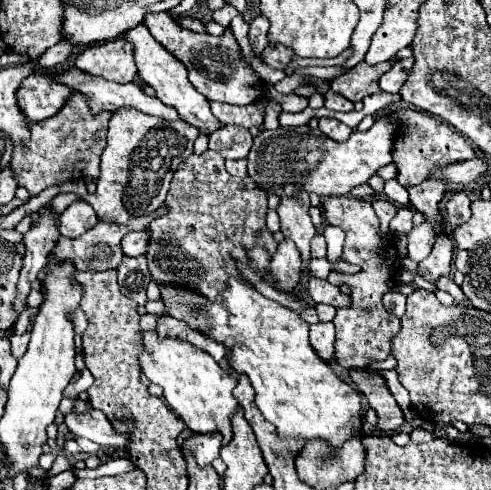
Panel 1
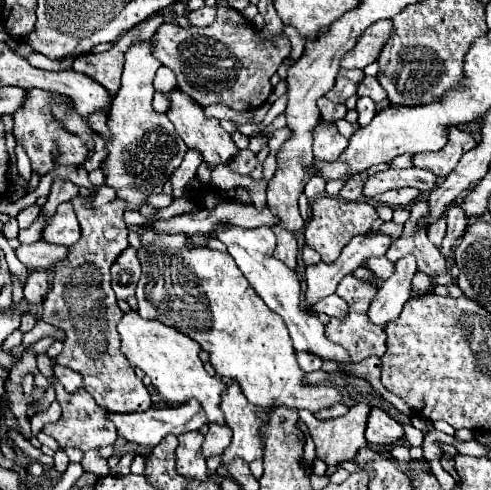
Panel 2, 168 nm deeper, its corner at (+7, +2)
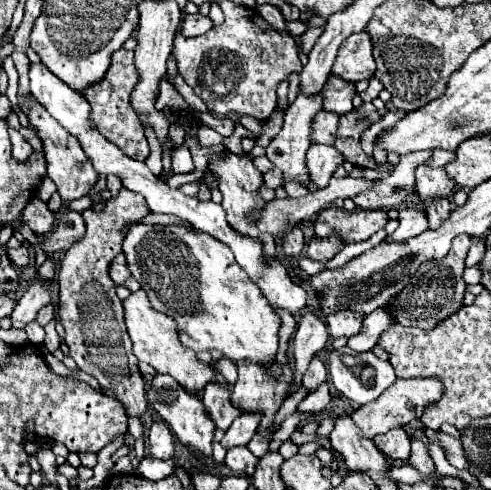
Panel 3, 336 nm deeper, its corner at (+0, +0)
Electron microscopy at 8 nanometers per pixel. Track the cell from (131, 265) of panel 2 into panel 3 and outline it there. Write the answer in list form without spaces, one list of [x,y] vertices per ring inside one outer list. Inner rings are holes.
[[[120,253],[120,255],[116,257],[116,261],[112,261],[110,277],[112,277],[112,281],[114,281],[116,285],[124,285],[124,283],[132,277],[132,275],[130,275],[130,269],[128,269],[128,265],[126,265],[124,253]]]

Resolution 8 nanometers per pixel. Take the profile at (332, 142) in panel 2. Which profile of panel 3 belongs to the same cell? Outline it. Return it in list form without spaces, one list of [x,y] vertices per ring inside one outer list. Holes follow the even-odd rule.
[[[314,143],[308,149],[308,157],[306,157],[306,165],[308,171],[312,175],[312,181],[318,187],[328,185],[332,173],[344,163],[344,155],[336,151],[334,145],[322,145],[322,143]]]

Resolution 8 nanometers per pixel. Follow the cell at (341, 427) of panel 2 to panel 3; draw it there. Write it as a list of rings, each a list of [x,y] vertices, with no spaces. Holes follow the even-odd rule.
[[[398,379],[390,389],[386,389],[384,395],[380,395],[376,401],[366,403],[362,407],[358,407],[350,417],[354,421],[354,425],[364,433],[366,439],[372,439],[376,435],[388,433],[394,427],[402,427],[406,423],[410,423],[412,419],[420,417],[424,411],[424,405],[438,401],[438,397],[442,395],[442,385],[436,379]]]

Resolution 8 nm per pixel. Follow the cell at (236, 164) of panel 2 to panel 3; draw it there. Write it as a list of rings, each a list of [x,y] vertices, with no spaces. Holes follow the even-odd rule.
[[[270,169],[270,171],[264,173],[264,185],[266,185],[266,187],[276,189],[276,187],[280,187],[282,183],[284,183],[284,181],[282,181],[282,173],[280,173],[280,169]]]

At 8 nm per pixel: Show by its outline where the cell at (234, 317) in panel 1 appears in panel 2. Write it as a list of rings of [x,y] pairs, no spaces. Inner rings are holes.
[[[129,225],[129,231],[137,233],[141,241],[137,249],[141,279],[135,297],[143,319],[157,319],[195,339],[209,353],[217,375],[237,379],[253,405],[263,409],[285,405],[317,413],[341,401],[337,387],[303,383],[305,373],[297,365],[283,319],[261,303],[225,251],[193,247],[187,235],[157,235],[157,231],[141,231],[139,225]],[[159,289],[161,295],[157,295]]]

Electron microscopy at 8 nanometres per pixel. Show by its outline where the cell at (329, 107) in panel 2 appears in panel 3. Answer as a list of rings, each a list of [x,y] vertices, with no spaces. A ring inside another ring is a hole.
[[[320,111],[316,115],[316,125],[312,131],[312,143],[326,143],[332,145],[336,141],[336,131],[338,131],[340,115],[332,111]]]

